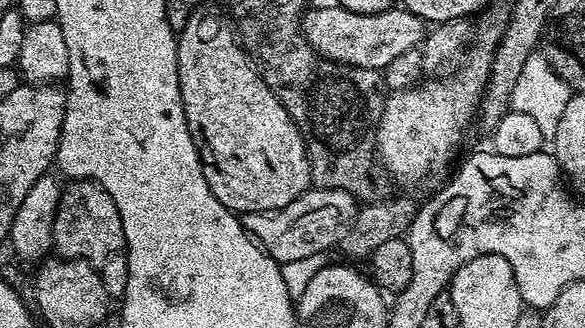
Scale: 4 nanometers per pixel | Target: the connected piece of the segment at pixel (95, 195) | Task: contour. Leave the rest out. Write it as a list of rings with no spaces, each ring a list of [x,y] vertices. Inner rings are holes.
[[[80,182],[72,191],[64,190],[59,201],[59,211],[51,230],[53,247],[62,258],[84,259],[92,265],[102,264],[103,260],[124,250],[121,213],[109,193],[99,183]]]

